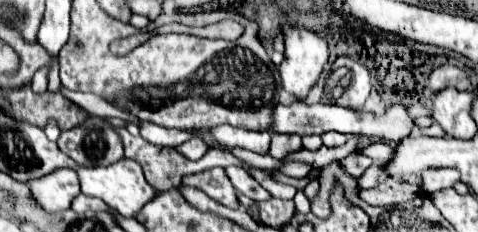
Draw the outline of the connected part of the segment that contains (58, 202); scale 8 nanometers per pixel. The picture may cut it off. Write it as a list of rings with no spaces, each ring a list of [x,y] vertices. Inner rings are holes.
[[[70,168],[54,170],[54,174],[28,182],[28,186],[30,186],[34,198],[38,200],[38,204],[48,212],[68,210],[72,198],[80,192],[78,176]]]

